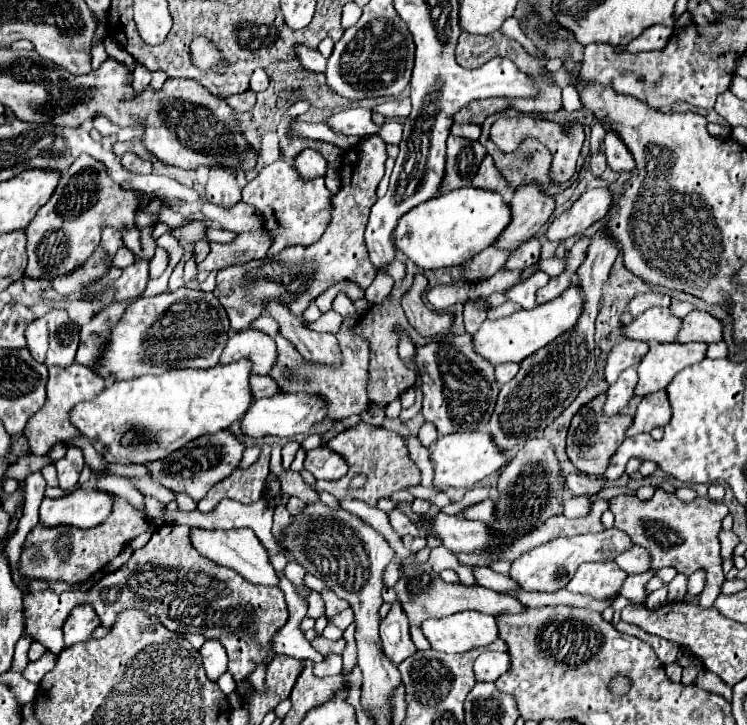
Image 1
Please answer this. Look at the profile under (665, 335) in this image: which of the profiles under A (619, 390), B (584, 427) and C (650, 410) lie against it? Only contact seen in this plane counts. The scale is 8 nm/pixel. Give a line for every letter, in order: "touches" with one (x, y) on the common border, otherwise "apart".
A: apart
B: apart
C: apart

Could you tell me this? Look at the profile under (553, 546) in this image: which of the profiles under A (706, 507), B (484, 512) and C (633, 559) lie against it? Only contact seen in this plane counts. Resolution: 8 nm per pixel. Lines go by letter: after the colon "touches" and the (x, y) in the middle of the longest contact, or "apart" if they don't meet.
A: touches (624, 532)
B: apart
C: touches (622, 551)

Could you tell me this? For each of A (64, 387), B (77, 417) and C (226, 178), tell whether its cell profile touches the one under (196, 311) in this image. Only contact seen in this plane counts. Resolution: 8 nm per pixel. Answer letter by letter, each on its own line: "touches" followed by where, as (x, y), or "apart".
A: touches (98, 375)
B: touches (162, 372)
C: apart

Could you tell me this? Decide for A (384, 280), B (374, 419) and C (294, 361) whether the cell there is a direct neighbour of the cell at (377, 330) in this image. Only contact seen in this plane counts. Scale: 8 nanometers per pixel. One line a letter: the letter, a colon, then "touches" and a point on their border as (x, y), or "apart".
A: touches (386, 295)
B: touches (377, 405)
C: touches (368, 357)

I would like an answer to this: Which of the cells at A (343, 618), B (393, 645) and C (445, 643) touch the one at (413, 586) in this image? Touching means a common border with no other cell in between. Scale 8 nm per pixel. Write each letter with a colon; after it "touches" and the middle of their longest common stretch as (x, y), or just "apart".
A: apart
B: touches (404, 612)
C: touches (456, 613)

